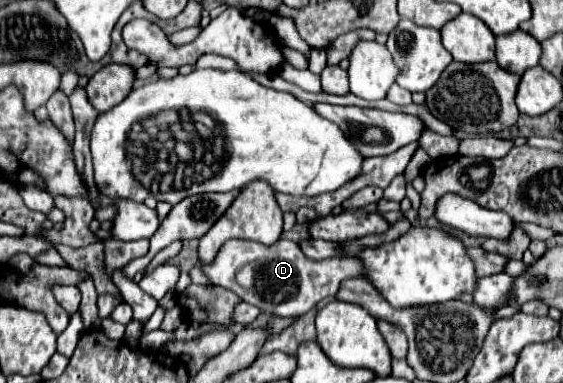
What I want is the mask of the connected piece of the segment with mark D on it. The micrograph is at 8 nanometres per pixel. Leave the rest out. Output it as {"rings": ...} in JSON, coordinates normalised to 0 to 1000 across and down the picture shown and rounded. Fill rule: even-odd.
{"rings":[[[410,624],[389,650],[389,661],[375,687],[350,681],[346,697],[353,697],[375,739],[410,755],[432,786],[456,796],[467,817],[496,822],[496,828],[535,822],[552,802],[560,802],[570,781],[591,775],[602,760],[609,728],[645,718],[645,697],[638,676],[552,681],[549,671],[538,666],[528,634],[510,624],[496,624],[485,640]]]}

